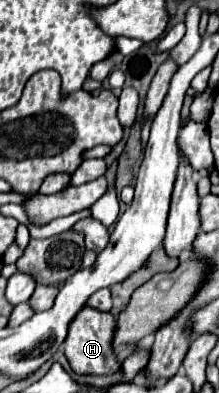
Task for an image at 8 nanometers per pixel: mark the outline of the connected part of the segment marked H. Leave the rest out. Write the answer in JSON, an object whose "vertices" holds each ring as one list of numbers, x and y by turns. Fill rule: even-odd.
{"vertices":[[85,306,69,326,69,334,63,342,65,356,71,364,71,370,81,376,111,376,115,374,121,364,117,354,113,352,113,336,115,336,115,318,109,312,91,310]]}

